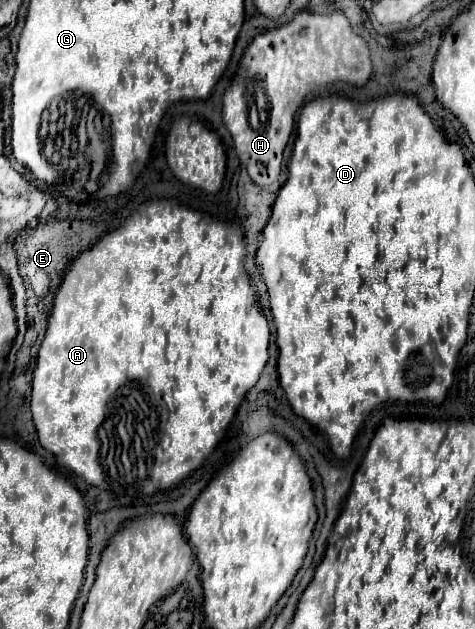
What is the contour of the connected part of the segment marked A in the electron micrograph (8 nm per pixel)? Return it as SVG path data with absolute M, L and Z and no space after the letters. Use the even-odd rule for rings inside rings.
M155 199L139 205L121 227L109 231L95 245L75 257L63 275L61 287L55 293L53 309L47 321L47 333L37 353L37 365L31 383L31 415L39 441L47 451L59 457L59 463L63 467L81 475L87 483L107 489L115 495L151 495L155 491L171 489L205 461L205 457L223 437L247 391L259 381L261 371L269 359L269 325L249 283L249 275L245 271L245 255L247 243L237 221L231 223L225 219L205 217L199 211L177 205L173 201Z

